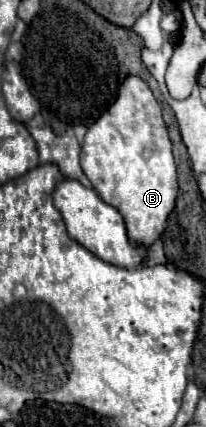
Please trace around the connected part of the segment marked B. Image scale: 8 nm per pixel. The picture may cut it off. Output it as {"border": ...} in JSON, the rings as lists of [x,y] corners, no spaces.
{"border":[[[128,76],[114,104],[88,128],[80,164],[98,196],[122,214],[128,240],[144,248],[152,246],[176,206],[178,174],[162,110],[142,78]]]}

